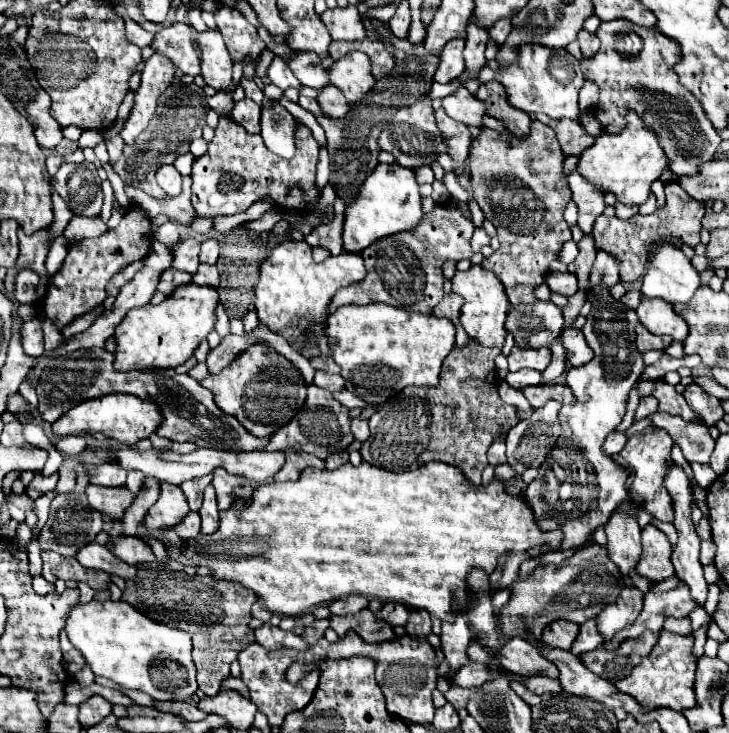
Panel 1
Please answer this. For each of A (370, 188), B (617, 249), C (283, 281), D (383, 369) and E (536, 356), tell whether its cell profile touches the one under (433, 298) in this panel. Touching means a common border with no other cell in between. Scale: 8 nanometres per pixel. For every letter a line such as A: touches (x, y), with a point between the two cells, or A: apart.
A: touches (392, 233)
B: apart
C: touches (351, 284)
D: touches (384, 304)
E: apart

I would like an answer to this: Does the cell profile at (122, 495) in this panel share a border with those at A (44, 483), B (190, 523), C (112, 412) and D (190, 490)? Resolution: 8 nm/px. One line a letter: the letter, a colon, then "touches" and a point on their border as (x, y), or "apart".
A: apart
B: apart
C: apart
D: apart

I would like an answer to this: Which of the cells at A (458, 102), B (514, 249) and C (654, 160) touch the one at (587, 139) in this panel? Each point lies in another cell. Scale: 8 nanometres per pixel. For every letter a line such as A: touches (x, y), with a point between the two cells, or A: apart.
A: apart
B: touches (555, 133)
C: touches (589, 146)

